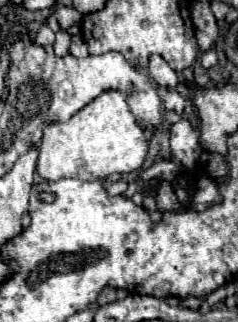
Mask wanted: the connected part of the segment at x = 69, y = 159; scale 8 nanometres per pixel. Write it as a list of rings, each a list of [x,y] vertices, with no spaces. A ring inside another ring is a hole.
[[[106,90],[80,112],[76,112],[68,122],[52,122],[44,128],[36,172],[44,180],[94,180],[106,178],[114,172],[128,174],[140,170],[146,154],[146,130],[136,124],[124,94],[118,90]]]

